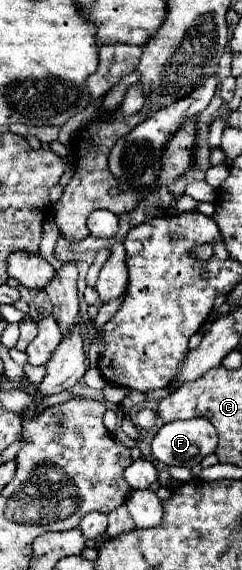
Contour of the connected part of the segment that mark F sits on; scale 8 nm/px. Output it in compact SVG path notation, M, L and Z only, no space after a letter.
M192 417L186 421L170 421L166 423L152 441L152 455L166 463L166 465L182 465L182 467L194 467L198 465L206 455L214 453L218 443L218 433L214 425L206 417Z

